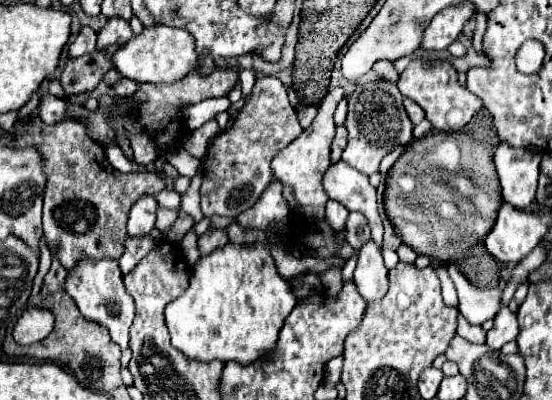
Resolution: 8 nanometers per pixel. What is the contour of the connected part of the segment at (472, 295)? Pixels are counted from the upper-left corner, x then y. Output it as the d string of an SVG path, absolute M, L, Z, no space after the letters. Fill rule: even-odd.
M447 264L447 272L451 280L455 282L457 294L459 294L459 314L465 316L471 324L483 324L489 318L495 318L495 314L501 308L501 294L503 290L497 288L475 288L461 272L455 268L455 264Z

